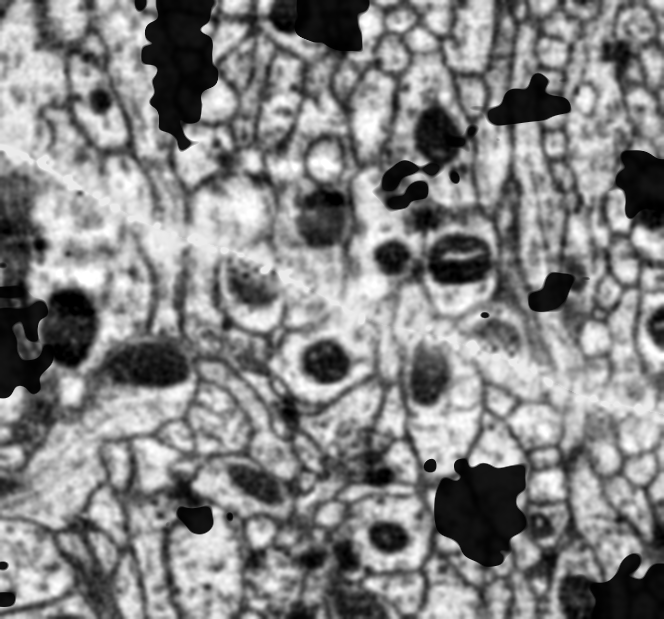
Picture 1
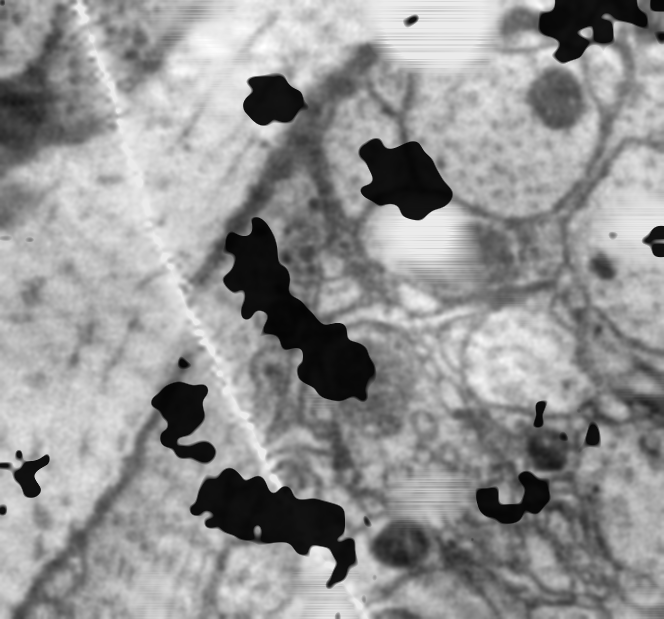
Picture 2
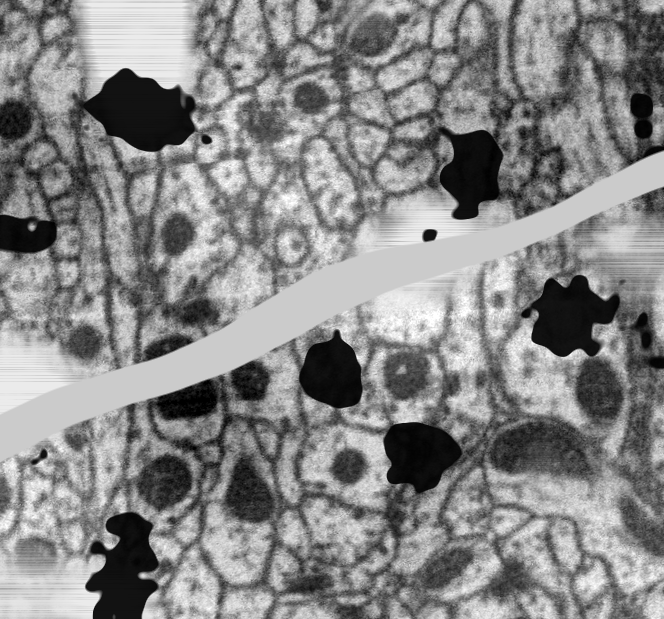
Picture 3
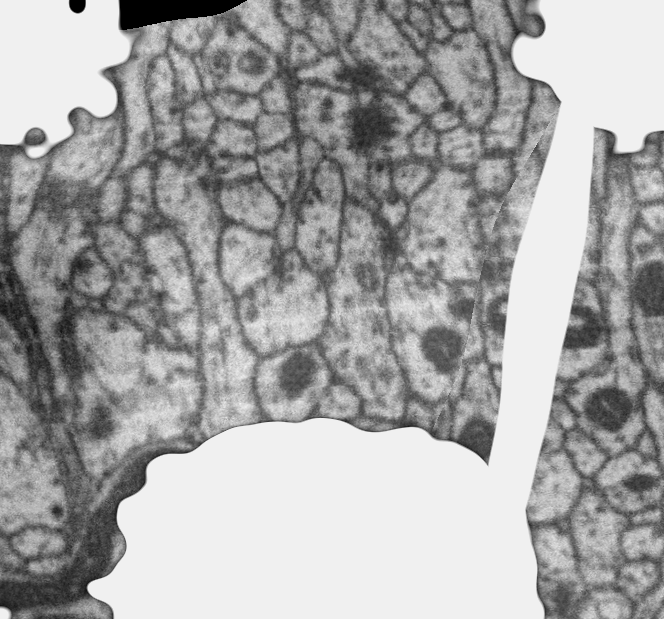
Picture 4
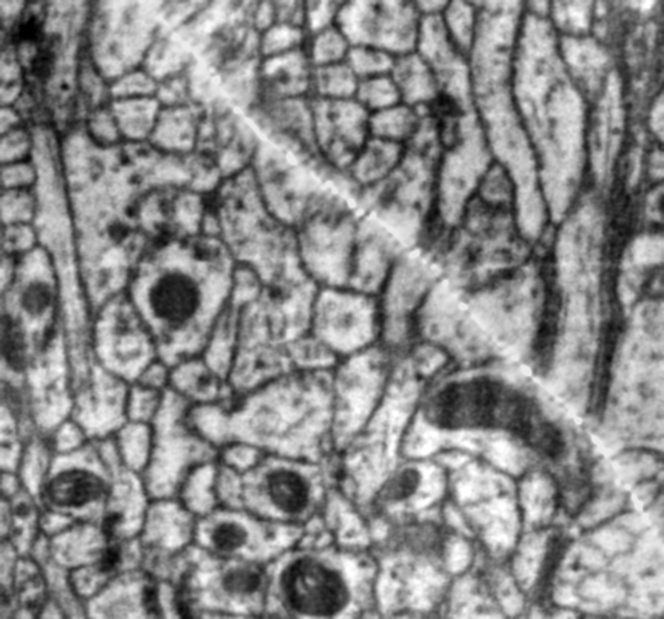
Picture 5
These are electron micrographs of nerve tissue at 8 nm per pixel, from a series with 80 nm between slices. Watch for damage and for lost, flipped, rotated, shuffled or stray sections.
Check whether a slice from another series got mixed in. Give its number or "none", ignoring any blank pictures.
2

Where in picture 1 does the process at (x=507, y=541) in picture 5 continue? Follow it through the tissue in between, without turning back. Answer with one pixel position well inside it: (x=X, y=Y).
(x=116, y=454)

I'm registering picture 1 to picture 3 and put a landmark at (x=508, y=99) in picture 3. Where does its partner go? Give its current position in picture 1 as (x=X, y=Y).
(x=90, y=47)

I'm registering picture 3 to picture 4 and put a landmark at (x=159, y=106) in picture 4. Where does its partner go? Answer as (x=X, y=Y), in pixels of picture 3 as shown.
(x=482, y=49)

